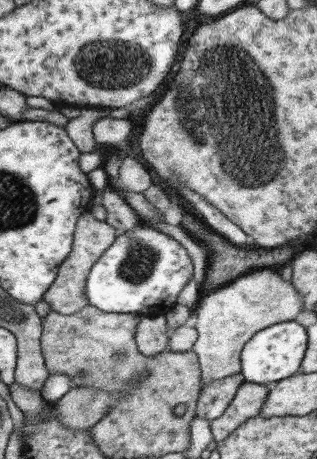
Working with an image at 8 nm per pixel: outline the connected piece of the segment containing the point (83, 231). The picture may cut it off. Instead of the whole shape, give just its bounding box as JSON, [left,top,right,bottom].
[42,212,116,314]

